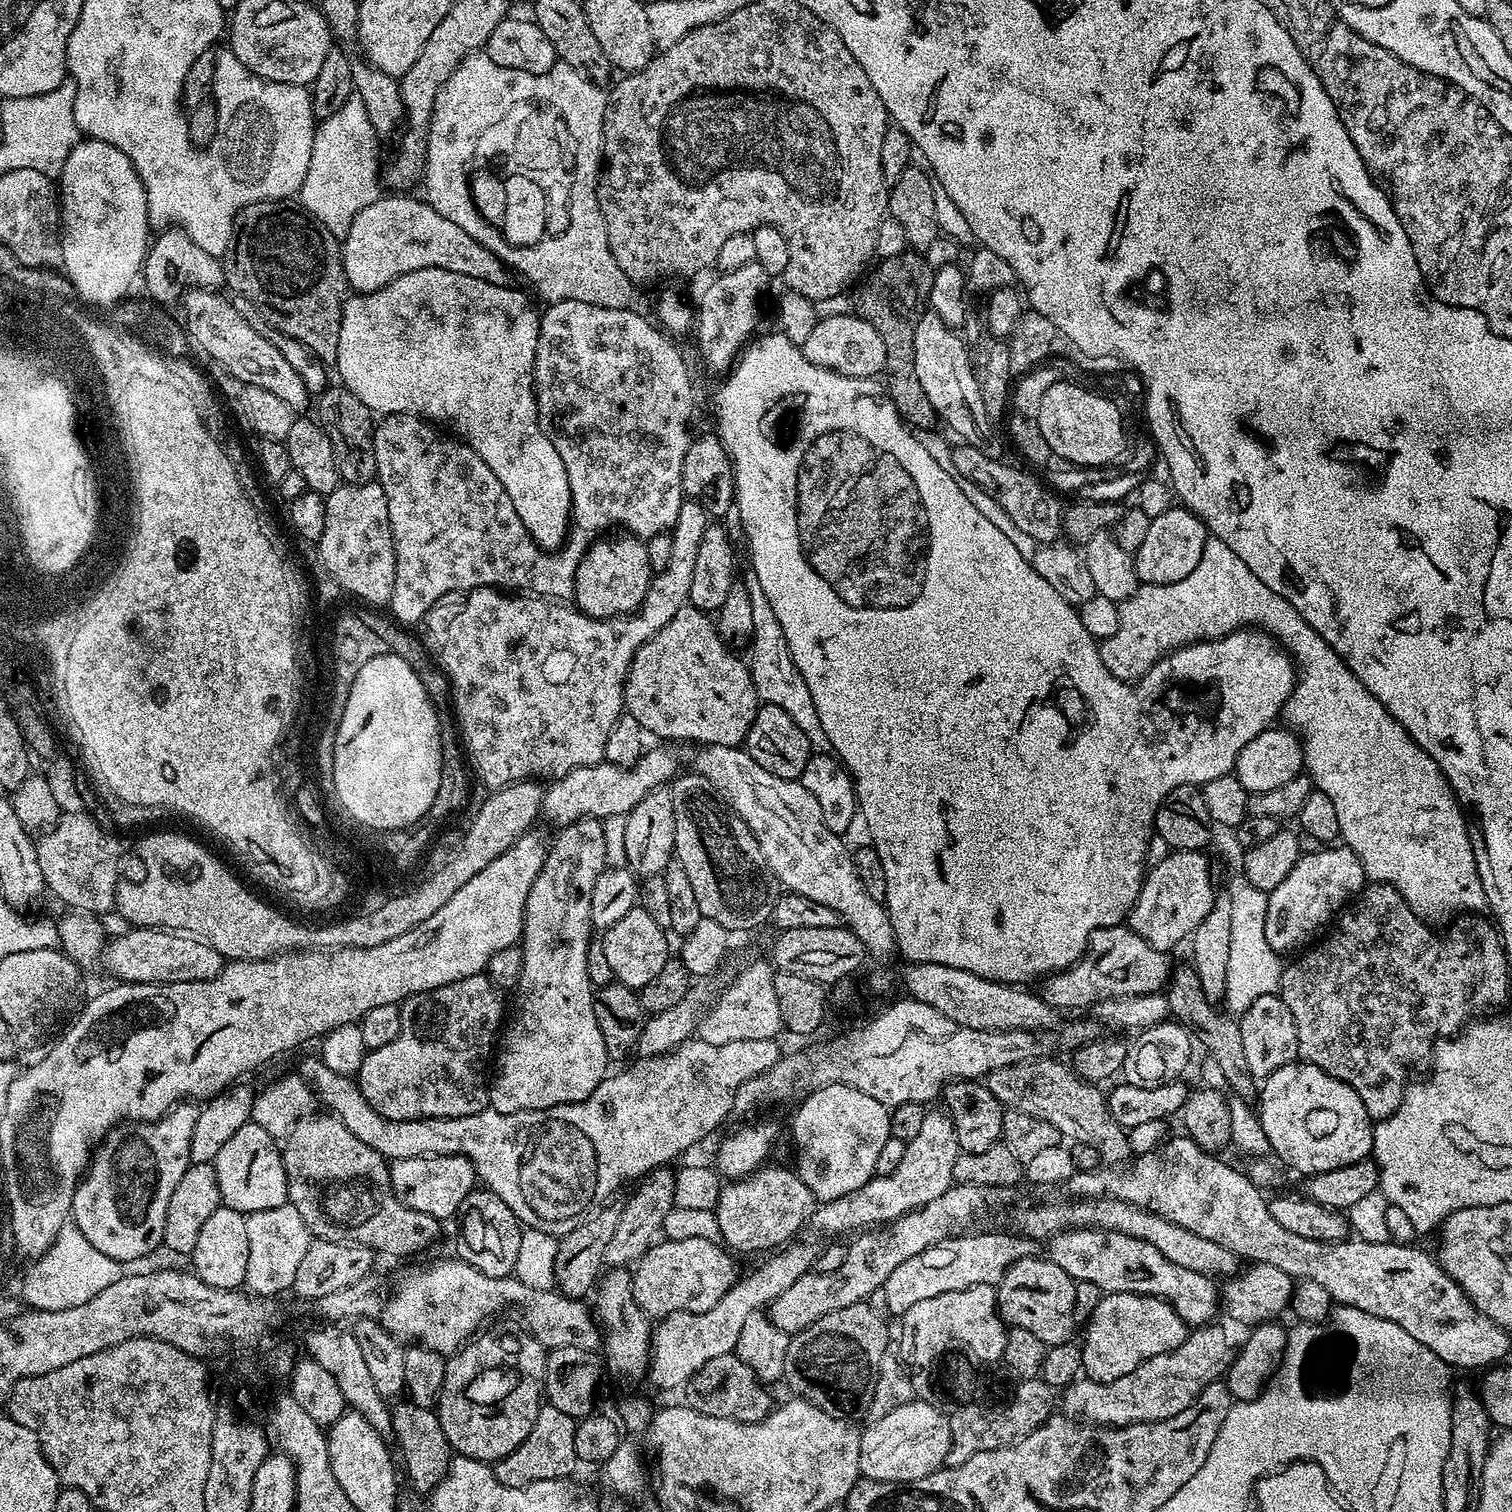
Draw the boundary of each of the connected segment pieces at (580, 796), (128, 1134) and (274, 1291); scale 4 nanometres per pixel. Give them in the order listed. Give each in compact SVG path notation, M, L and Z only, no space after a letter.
M660 746L664 748L654 748L652 747L650 749L647 749L643 755L640 756L638 762L632 764L632 767L630 768L623 768L622 766L618 766L617 764L611 764L608 761L600 761L600 763L595 764L594 766L582 766L578 770L570 770L565 774L565 776L557 776L555 779L551 781L552 785L547 785L547 787L544 788L544 807L542 809L542 816L543 819L546 821L549 820L550 823L556 824L555 827L557 829L565 828L566 825L574 823L576 820L580 820L583 816L592 816L595 820L606 820L610 818L611 815L622 815L627 816L628 812L630 810L634 810L634 806L638 806L638 802L642 802L642 798L646 798L646 794L650 794L650 790L654 790L655 788L662 788L665 787L677 775L677 772L679 771L678 768L678 760L675 756L675 754L666 749L669 747L666 746Z
M181 1102L156 1120L121 1122L93 1151L88 1171L74 1190L70 1220L106 1258L140 1260L161 1247L166 1206L192 1163L190 1138L199 1113L195 1103Z
M290 1203L282 1206L274 1206L274 1210L258 1210L246 1215L246 1234L250 1241L250 1259L246 1266L246 1278L244 1284L249 1293L257 1296L279 1297L279 1292L288 1292L294 1282L294 1274L298 1274L298 1266L306 1255L306 1250L312 1244L313 1237L310 1235L306 1222L302 1222L302 1214L294 1210Z

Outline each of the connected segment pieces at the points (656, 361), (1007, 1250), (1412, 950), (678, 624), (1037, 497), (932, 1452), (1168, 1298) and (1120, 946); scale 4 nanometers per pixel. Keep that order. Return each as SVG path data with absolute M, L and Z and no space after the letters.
M563 300L548 304L545 309L540 318L532 378L540 425L566 466L566 478L570 478L572 519L568 538L559 550L539 548L526 526L522 526L522 518L518 518L518 510L514 510L502 482L494 478L494 470L463 440L439 436L429 421L418 416L383 417L372 434L374 462L376 480L386 494L390 510L396 555L390 612L405 626L419 625L443 596L451 592L467 594L473 588L519 590L557 602L567 601L576 590L580 560L588 547L607 533L607 528L617 524L625 533L649 538L671 533L678 522L678 510L682 510L686 499L682 490L682 458L686 458L694 432L688 429L692 424L692 376L683 354L672 341L675 339L646 317L632 312L631 307L607 308Z
M976 1232L973 1236L952 1236L949 1240L922 1250L922 1254L914 1254L914 1258L906 1258L906 1262L902 1262L902 1266L895 1268L890 1278L886 1278L882 1289L885 1306L893 1312L893 1317L899 1318L906 1314L906 1310L910 1310L910 1306L914 1306L914 1302L938 1298L938 1294L966 1290L979 1284L999 1284L1004 1271L1011 1264L1025 1260L1034 1252L1033 1241L1027 1236L1009 1232Z
M1372 882L1361 888L1355 899L1335 917L1334 923L1327 929L1323 939L1313 943L1303 953L1305 956L1301 960L1294 961L1289 968L1287 965L1281 971L1278 995L1282 998L1282 1002L1286 1002L1290 1015L1294 1018L1294 1030L1298 1030L1299 1059L1303 1063L1318 1066L1326 1074L1346 1082L1346 1086L1350 1086L1350 1090L1354 1090L1358 1094L1358 1098L1362 1098L1362 1106L1366 1106L1368 1115L1372 1117L1373 1121L1379 1122L1385 1120L1387 1116L1392 1116L1398 1110L1400 1101L1403 1099L1406 1081L1409 1079L1409 1077L1407 1078L1408 1068L1422 1063L1423 1060L1425 1063L1429 1059L1434 1045L1441 1038L1455 1037L1461 1031L1462 1025L1469 1019L1468 1011L1472 1008L1472 1000L1480 1008L1492 1008L1488 1010L1500 1010L1507 1005L1504 1003L1508 1000L1510 961L1504 957L1504 945L1500 943L1500 933L1491 923L1486 924L1480 919L1482 918L1457 919L1460 921L1440 940L1439 934L1432 932L1433 925L1416 916L1414 910L1410 910L1410 906L1402 898L1402 894L1398 894L1398 890L1394 890L1394 886Z
M687 603L685 604L682 610L678 610L678 614L674 614L674 618L670 618L670 622L666 622L666 626L662 626L662 630L658 630L658 634L654 634L654 638L650 638L650 642L646 642L644 645L640 647L638 650L638 654L634 654L634 658L632 659L632 665L630 666L630 670L628 671L628 677L626 678L626 682L624 683L624 706L627 712L627 715L633 716L634 718L638 718L638 722L644 728L645 733L651 734L652 732L656 736L661 736L661 741L670 742L666 740L697 740L697 745L707 746L709 744L717 744L718 746L730 746L731 748L741 747L747 741L748 731L750 730L750 726L754 722L754 718L756 717L756 712L760 708L762 703L760 699L760 695L756 692L756 687L754 686L754 682L752 681L752 669L749 667L747 663L744 664L739 660L736 656L737 653L733 651L729 645L725 644L724 639L718 634L718 630L716 629L713 617L709 615L709 613L704 612L702 609L695 608L694 605Z
M963 442L957 445L952 448L951 471L961 481L974 482L974 486L990 494L990 498L994 498L994 502L998 502L998 506L1006 510L1006 514L1014 521L1014 526L1018 526L1018 530L1022 530L1025 534L1030 534L1030 538L1034 538L1037 545L1051 544L1061 539L1064 526L1061 497L1046 486L1041 477L1040 481L1038 477L1031 476L1028 473L1031 471L1027 467L1015 468L1012 464L1003 464L1002 461L988 456L992 454L983 448L976 448Z
M914 1398L906 1406L898 1406L898 1410L890 1410L890 1414L886 1414L886 1418L878 1418L871 1421L860 1434L860 1475L865 1480L885 1480L886 1482L898 1482L905 1484L906 1482L914 1482L918 1478L926 1478L926 1474L936 1472L940 1468L945 1467L948 1459L948 1451L952 1445L952 1430L949 1424L949 1417L932 1405L928 1405L923 1398Z
M1068 1228L1064 1232L1055 1233L1047 1244L1047 1259L1062 1266L1062 1270L1066 1270L1066 1274L1070 1274L1075 1281L1094 1282L1094 1286L1098 1286L1101 1293L1125 1292L1164 1300L1170 1306L1174 1306L1176 1313L1189 1326L1207 1325L1209 1322L1215 1321L1212 1319L1215 1318L1216 1312L1218 1316L1221 1303L1217 1281L1211 1276L1197 1274L1195 1270L1186 1270L1183 1266L1170 1262L1170 1258L1165 1258L1161 1252L1154 1250L1154 1246L1150 1246L1150 1242L1142 1242L1138 1238L1130 1238L1130 1234L1118 1234L1101 1228Z
M1127 923L1094 930L1088 939L1088 949L1078 962L1061 972L1054 972L1043 981L1039 996L1054 1010L1084 1008L1099 1000L1118 999L1123 996L1159 993L1167 985L1173 971L1169 953L1147 944Z

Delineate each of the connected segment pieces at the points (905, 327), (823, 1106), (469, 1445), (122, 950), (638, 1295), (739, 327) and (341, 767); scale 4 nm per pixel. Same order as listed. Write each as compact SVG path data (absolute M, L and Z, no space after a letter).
M915 250L897 256L885 256L879 261L880 265L877 263L859 281L856 294L854 292L855 315L870 322L886 346L882 383L888 389L888 396L894 402L897 414L912 426L933 415L930 398L926 398L918 382L918 374L914 371L914 329L918 327L920 313L925 311L934 271L933 265L928 265L928 258Z
M827 1084L809 1092L796 1106L796 1113L792 1116L792 1144L796 1147L794 1171L803 1184L810 1186L817 1201L825 1202L852 1194L876 1176L878 1153L890 1136L889 1109L882 1102L870 1098L870 1094L862 1094L862 1090L854 1090L854 1086Z
M524 1330L483 1332L447 1357L438 1415L455 1455L495 1462L534 1430L544 1391L546 1350Z
M133 927L126 934L113 936L105 943L102 965L117 981L129 984L169 984L212 980L223 970L225 958L205 940L162 928Z
M706 1238L661 1239L634 1265L634 1298L649 1318L663 1318L675 1312L705 1312L736 1285L738 1273L732 1259L733 1253L727 1247Z
M758 263L720 272L717 277L700 296L700 325L696 328L696 344L700 347L705 366L712 372L724 374L736 363L757 331L756 323L760 320L760 307L764 304L770 277Z
M385 650L358 670L342 710L340 725L336 728L336 745L332 752L340 796L360 820L365 820L365 829L377 828L376 832L380 834L411 829L430 810L438 793L439 775L446 757L440 747L440 727L434 706L418 674L410 670L405 660Z

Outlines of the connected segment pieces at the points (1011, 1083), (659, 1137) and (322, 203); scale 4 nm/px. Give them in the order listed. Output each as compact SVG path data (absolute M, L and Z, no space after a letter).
M1052 1058L1027 1060L988 1073L989 1090L1005 1109L1017 1108L1022 1114L1034 1114L1034 1118L1042 1118L1057 1128L1065 1141L1077 1140L1093 1148L1105 1165L1116 1166L1127 1161L1133 1155L1129 1133L1108 1116L1105 1093L1100 1093L1095 1083L1081 1080L1067 1063L1048 1059Z
M693 1038L685 1040L675 1050L666 1052L663 1056L637 1059L638 1062L633 1068L628 1068L625 1072L618 1073L617 1076L615 1074L605 1076L602 1083L582 1102L559 1104L558 1106L539 1108L538 1110L522 1110L514 1114L502 1114L489 1106L483 1108L478 1114L431 1116L425 1120L391 1120L382 1114L378 1114L378 1110L374 1110L374 1106L370 1106L370 1102L360 1092L359 1083L353 1077L334 1074L334 1070L330 1070L330 1066L326 1066L319 1055L312 1054L312 1056L306 1057L301 1062L300 1068L298 1068L298 1074L304 1080L304 1083L312 1089L317 1101L321 1105L325 1104L328 1107L325 1109L331 1115L337 1116L346 1126L346 1130L350 1130L350 1134L354 1134L354 1138L359 1138L362 1142L366 1142L366 1146L370 1146L370 1150L378 1150L378 1154L382 1154L385 1160L391 1162L402 1158L414 1158L415 1156L465 1156L475 1166L477 1177L483 1181L488 1191L498 1194L498 1198L502 1198L502 1202L506 1202L506 1206L510 1206L510 1210L514 1210L514 1214L520 1219L520 1223L524 1228L542 1230L550 1233L551 1236L559 1238L566 1235L570 1230L574 1230L574 1226L586 1222L586 1218L590 1218L598 1209L605 1207L611 1201L608 1199L627 1180L632 1180L631 1182L639 1181L647 1172L653 1172L655 1168L671 1165L673 1163L671 1160L678 1159L683 1152L688 1152L695 1144L702 1143L728 1115L733 1115L736 1107L736 1095L740 1087L750 1078L770 1070L770 1066L774 1066L780 1060L782 1049L778 1045L779 1043L776 1040L767 1040L766 1038L754 1038L753 1040L743 1040L742 1042L726 1042L725 1044L711 1044L705 1040Z
M352 95L345 104L338 106L338 110L334 110L334 114L330 114L330 118L317 123L314 146L310 150L310 170L306 170L306 178L298 193L298 204L318 222L322 222L332 236L345 236L354 214L358 214L358 210L366 210L370 202L379 200L382 195L382 155L376 143L378 137L370 122L370 114L366 114L366 106L358 95Z

